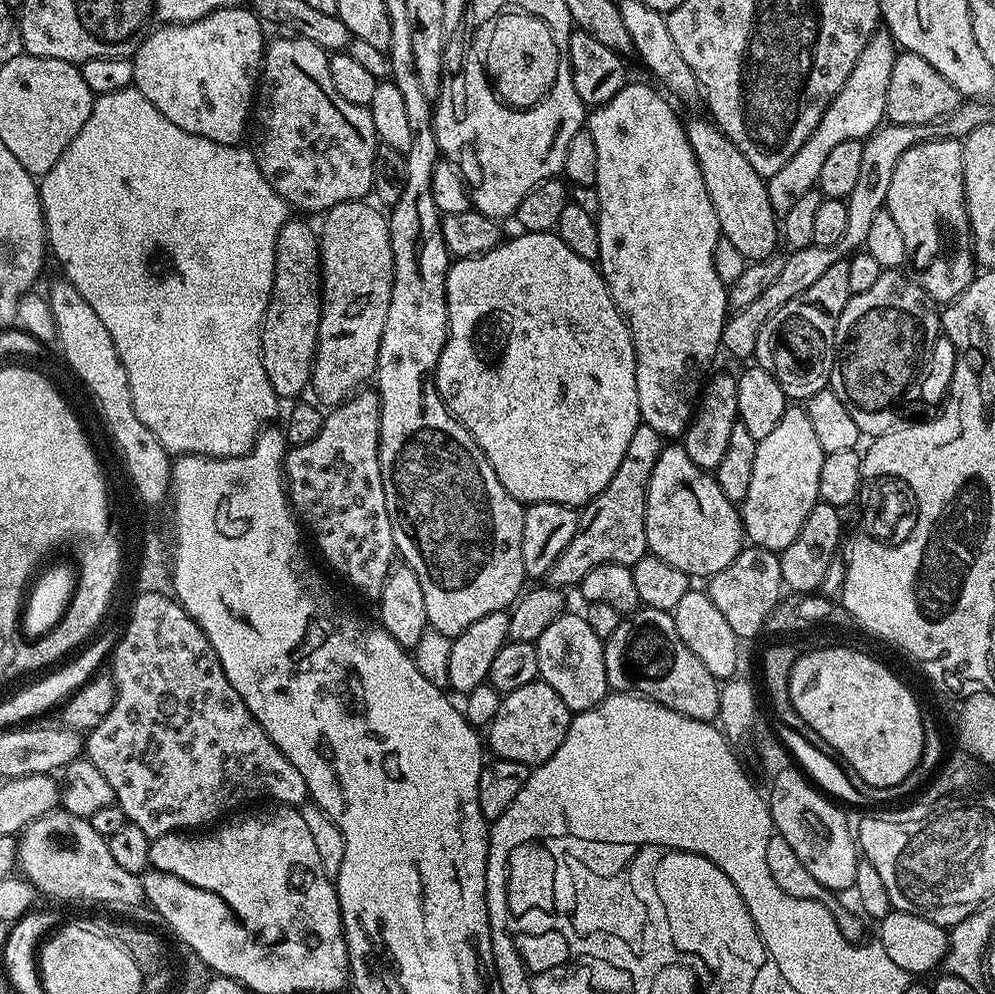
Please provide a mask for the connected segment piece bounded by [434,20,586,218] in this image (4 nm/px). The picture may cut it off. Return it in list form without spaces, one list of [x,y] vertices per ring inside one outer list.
[[[532,20],[534,40],[542,46],[532,46],[532,112],[524,116],[520,112],[520,104],[508,100],[504,94],[488,94],[488,80],[494,78],[467,78],[462,84],[463,90],[468,91],[464,100],[468,109],[464,116],[435,117],[436,137],[443,159],[452,160],[462,170],[464,180],[468,183],[470,204],[475,211],[493,218],[511,217],[516,207],[526,198],[526,194],[535,184],[543,180],[551,180],[561,175],[566,158],[566,150],[570,146],[570,138],[578,134],[586,124],[586,106],[578,98],[574,90],[572,76],[558,76],[556,72],[556,50],[550,38],[552,28],[546,28],[546,22]]]

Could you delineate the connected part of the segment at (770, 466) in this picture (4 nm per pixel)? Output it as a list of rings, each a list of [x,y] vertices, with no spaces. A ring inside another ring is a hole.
[[[785,407],[778,426],[758,442],[754,475],[750,478],[750,490],[742,505],[744,534],[753,545],[767,546],[771,552],[779,554],[798,534],[800,521],[818,502],[816,479],[824,457],[822,445],[814,438],[807,407]]]

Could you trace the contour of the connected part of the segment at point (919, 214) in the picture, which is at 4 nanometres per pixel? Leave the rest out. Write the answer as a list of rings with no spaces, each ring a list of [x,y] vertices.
[[[927,140],[921,144],[914,145],[910,150],[906,150],[906,154],[902,154],[902,158],[898,158],[898,162],[894,166],[894,178],[890,178],[890,190],[888,191],[888,203],[886,210],[893,216],[898,230],[902,230],[902,239],[906,242],[906,261],[907,271],[910,273],[916,285],[927,294],[929,301],[944,300],[943,302],[951,302],[956,300],[963,292],[968,289],[970,282],[974,279],[978,272],[978,265],[972,255],[972,230],[968,226],[968,205],[964,202],[964,146],[959,140]]]

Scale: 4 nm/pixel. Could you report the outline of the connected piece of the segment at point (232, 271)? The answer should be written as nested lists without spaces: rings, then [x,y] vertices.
[[[133,86],[122,90],[114,90],[114,94],[102,94],[93,99],[90,118],[86,118],[86,126],[82,126],[82,130],[78,130],[74,142],[70,142],[70,146],[66,146],[66,150],[62,150],[62,158],[58,158],[58,162],[54,162],[54,166],[42,177],[38,184],[40,204],[44,208],[44,231],[46,233],[47,247],[50,249],[51,255],[52,252],[56,255],[56,260],[60,263],[61,270],[64,271],[61,272],[63,279],[73,284],[78,290],[78,294],[82,294],[82,298],[86,298],[86,302],[90,302],[90,310],[94,310],[94,314],[98,314],[98,318],[102,318],[102,326],[106,326],[106,330],[110,330],[110,338],[118,350],[118,358],[122,362],[122,366],[126,370],[126,378],[130,382],[130,394],[132,395],[134,410],[138,414],[138,418],[142,418],[142,422],[148,427],[150,434],[154,434],[154,438],[158,438],[158,442],[162,442],[162,446],[170,454],[179,454],[180,456],[221,456],[222,458],[241,456],[254,446],[256,436],[259,435],[260,431],[275,421],[272,419],[276,416],[278,397],[274,386],[270,386],[270,378],[266,378],[266,366],[262,366],[260,329],[264,326],[264,315],[268,309],[268,303],[272,300],[274,270],[276,269],[276,239],[284,223],[290,219],[290,208],[289,205],[285,204],[284,199],[272,189],[270,182],[266,182],[266,178],[256,161],[255,151],[251,147],[244,147],[235,144],[210,142],[210,138],[202,138],[198,134],[190,134],[186,130],[182,130],[182,126],[174,126],[174,122],[170,122],[170,118],[166,118],[166,114],[162,114],[158,110],[158,106],[154,106],[154,102],[150,102],[150,98],[146,98]]]

